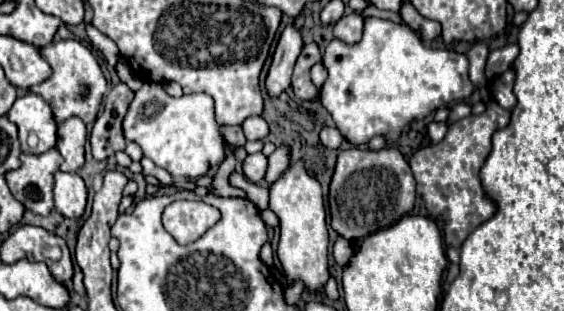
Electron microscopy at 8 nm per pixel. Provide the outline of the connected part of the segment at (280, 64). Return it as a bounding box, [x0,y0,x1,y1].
[266,24,304,96]

